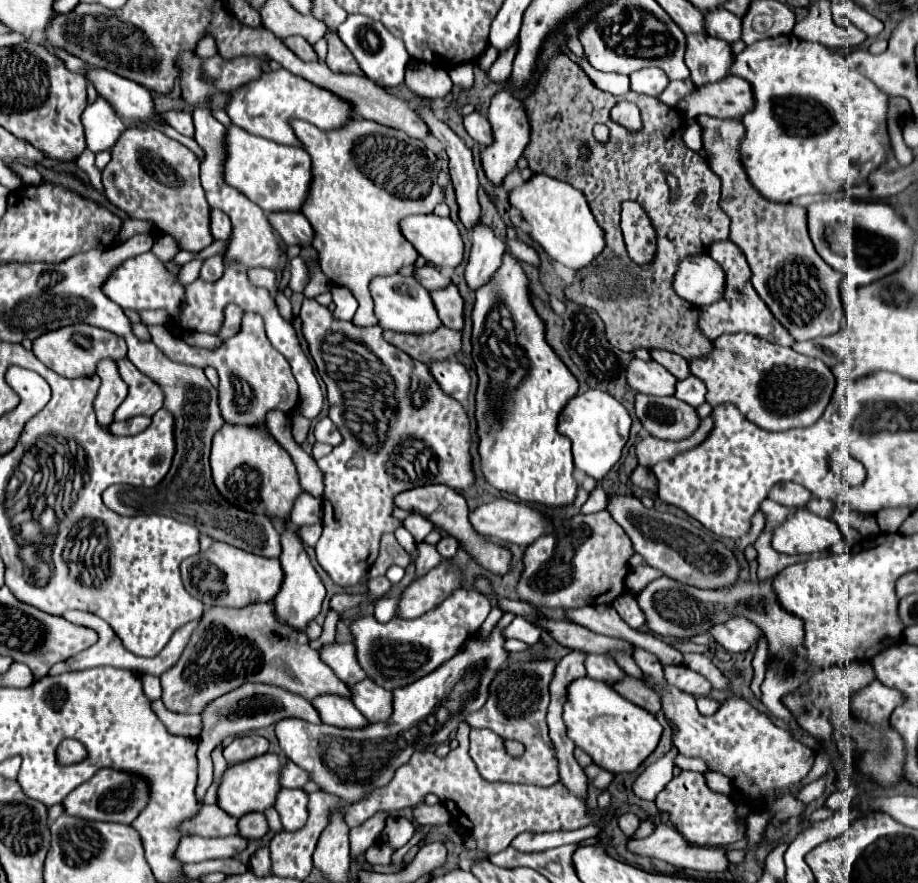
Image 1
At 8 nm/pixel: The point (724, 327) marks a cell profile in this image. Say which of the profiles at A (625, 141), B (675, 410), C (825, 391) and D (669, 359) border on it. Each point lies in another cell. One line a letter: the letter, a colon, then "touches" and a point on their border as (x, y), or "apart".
A: touches (699, 328)
B: apart
C: touches (756, 337)
D: apart

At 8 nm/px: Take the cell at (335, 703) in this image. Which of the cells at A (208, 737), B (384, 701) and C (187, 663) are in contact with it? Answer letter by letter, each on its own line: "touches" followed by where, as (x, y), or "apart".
A: touches (316, 711)
B: touches (359, 711)
C: touches (334, 695)

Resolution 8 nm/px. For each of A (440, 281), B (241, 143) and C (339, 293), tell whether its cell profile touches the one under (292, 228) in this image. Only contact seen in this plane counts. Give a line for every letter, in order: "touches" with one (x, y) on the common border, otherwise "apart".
A: apart
B: touches (285, 211)
C: apart

